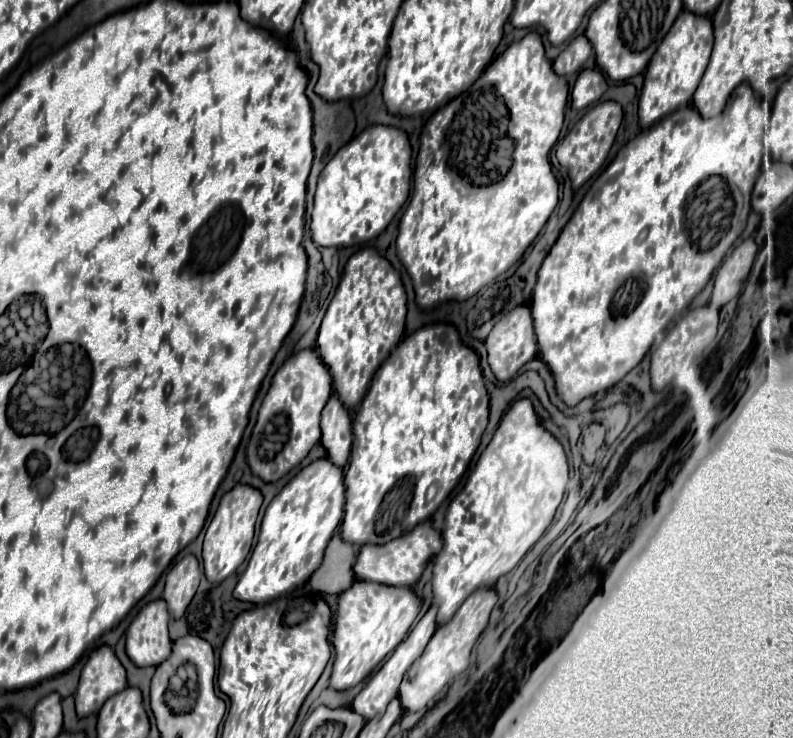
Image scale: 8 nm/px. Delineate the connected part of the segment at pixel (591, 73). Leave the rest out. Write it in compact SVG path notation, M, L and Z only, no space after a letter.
M582 70L572 90L572 108L584 110L592 104L598 104L606 90L608 82L600 70Z

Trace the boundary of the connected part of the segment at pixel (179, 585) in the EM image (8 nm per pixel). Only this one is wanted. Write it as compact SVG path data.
M192 554L184 556L180 562L172 566L172 570L166 576L164 588L164 600L168 602L168 612L172 618L178 620L186 614L186 608L200 586L200 578L200 564Z

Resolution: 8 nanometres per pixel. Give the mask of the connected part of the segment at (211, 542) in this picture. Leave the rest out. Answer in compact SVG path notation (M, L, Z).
M240 484L234 490L230 490L228 494L224 494L224 498L220 500L220 506L208 526L206 538L204 538L202 560L204 560L204 574L206 574L208 582L218 584L218 582L226 580L246 560L246 556L250 554L250 548L252 548L254 526L256 526L256 516L258 516L260 506L262 506L262 494L250 486Z

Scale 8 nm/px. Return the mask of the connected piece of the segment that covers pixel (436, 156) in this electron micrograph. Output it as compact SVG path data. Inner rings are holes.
M530 32L520 42L508 46L506 52L502 52L484 70L484 74L472 84L470 90L466 90L464 94L460 94L458 98L454 98L450 104L446 104L444 108L440 108L430 118L430 122L426 124L426 128L424 128L424 132L420 136L420 152L418 152L418 158L416 158L416 172L414 172L414 188L412 188L412 196L410 196L408 208L406 208L406 212L404 212L402 220L400 220L398 240L396 240L398 258L406 266L408 274L412 278L414 292L416 292L416 302L422 308L440 306L440 304L450 302L450 300L464 302L464 300L472 298L480 288L488 286L500 274L504 274L512 264L516 264L524 256L526 248L540 234L540 230L544 228L546 220L550 218L550 214L554 212L554 208L558 204L558 182L556 182L556 176L552 172L550 150L558 142L558 136L560 136L560 130L562 130L562 124L564 124L566 102L568 102L568 82L564 80L564 76L554 74L552 64L544 56L544 46L542 46L540 36L536 32Z

